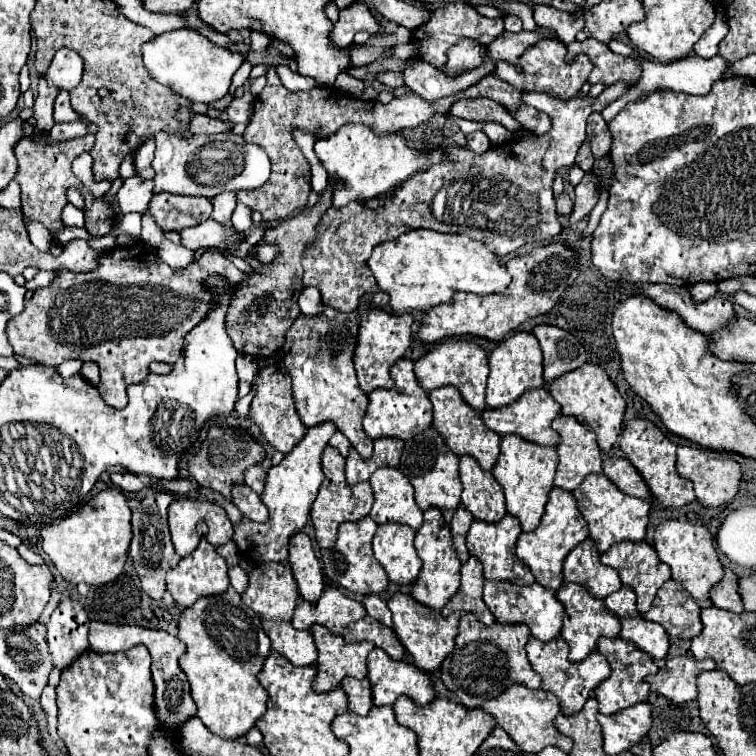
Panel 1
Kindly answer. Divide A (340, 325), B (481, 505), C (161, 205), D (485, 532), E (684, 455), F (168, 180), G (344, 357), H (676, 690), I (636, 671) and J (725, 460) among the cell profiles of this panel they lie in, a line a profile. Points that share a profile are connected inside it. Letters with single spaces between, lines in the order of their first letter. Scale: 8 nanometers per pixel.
A G
B
C
D
E J
F
H
I

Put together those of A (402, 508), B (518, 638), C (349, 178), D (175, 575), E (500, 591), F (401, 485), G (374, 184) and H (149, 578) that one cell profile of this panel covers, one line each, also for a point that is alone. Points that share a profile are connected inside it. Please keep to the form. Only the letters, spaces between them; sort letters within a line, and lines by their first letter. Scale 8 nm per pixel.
A F
B
C G
D
E
H

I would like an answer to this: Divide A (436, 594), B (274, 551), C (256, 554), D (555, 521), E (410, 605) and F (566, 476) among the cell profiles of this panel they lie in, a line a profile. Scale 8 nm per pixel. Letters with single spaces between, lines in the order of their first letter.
A
B C
D
E
F

